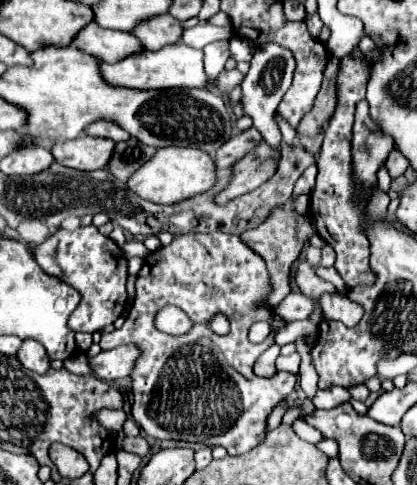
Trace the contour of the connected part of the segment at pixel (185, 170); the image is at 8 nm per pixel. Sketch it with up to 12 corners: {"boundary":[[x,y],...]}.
{"boundary":[[160,147],[126,181],[142,199],[176,203],[216,181],[208,153]]}

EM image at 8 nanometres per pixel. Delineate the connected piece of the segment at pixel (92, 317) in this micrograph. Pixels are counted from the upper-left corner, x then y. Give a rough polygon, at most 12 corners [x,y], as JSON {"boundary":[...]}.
{"boundary":[[94,225],[58,229],[62,281],[82,295],[74,333],[102,331],[126,301],[128,261]]}

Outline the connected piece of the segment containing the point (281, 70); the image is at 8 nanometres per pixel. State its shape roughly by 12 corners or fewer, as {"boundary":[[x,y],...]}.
{"boundary":[[260,47],[242,81],[242,105],[278,149],[276,107],[292,83],[284,47]]}

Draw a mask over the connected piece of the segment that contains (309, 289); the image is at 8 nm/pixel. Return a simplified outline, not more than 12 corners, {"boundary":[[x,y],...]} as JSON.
{"boundary":[[308,259],[298,263],[294,281],[300,291],[318,301],[322,293],[336,291],[316,275]]}

